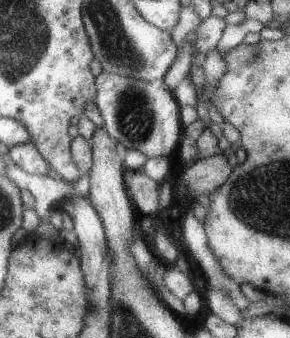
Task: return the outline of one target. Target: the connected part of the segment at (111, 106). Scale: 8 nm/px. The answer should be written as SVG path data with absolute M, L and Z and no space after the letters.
M101 72L97 77L94 78L95 88L96 88L96 95L95 95L95 105L97 106L97 110L101 114L101 119L103 119L103 129L107 131L107 135L111 137L115 142L120 143L124 148L127 150L136 150L139 153L143 153L145 157L161 157L161 155L165 155L165 157L175 158L177 154L177 150L180 145L180 141L183 138L183 126L179 121L179 105L173 97L173 93L163 85L161 80L154 80L151 82L147 81L138 81L137 79L130 79L129 77L122 77L116 74L111 73L104 73Z

